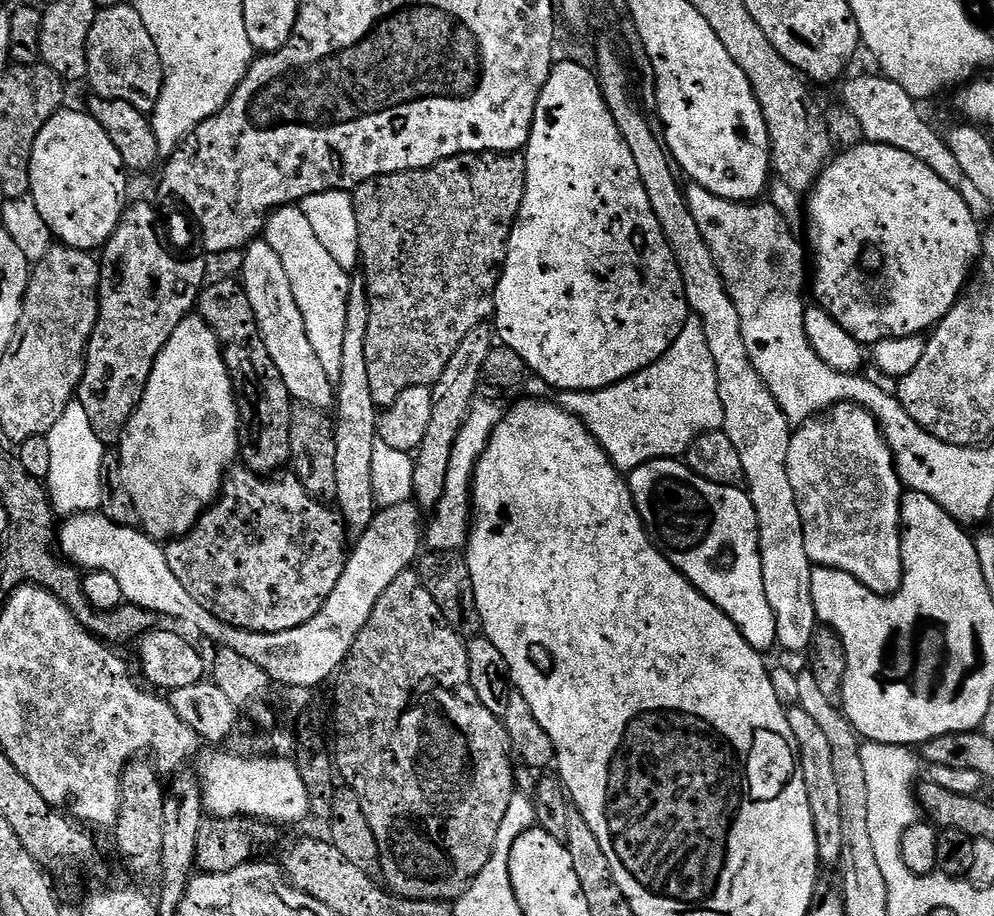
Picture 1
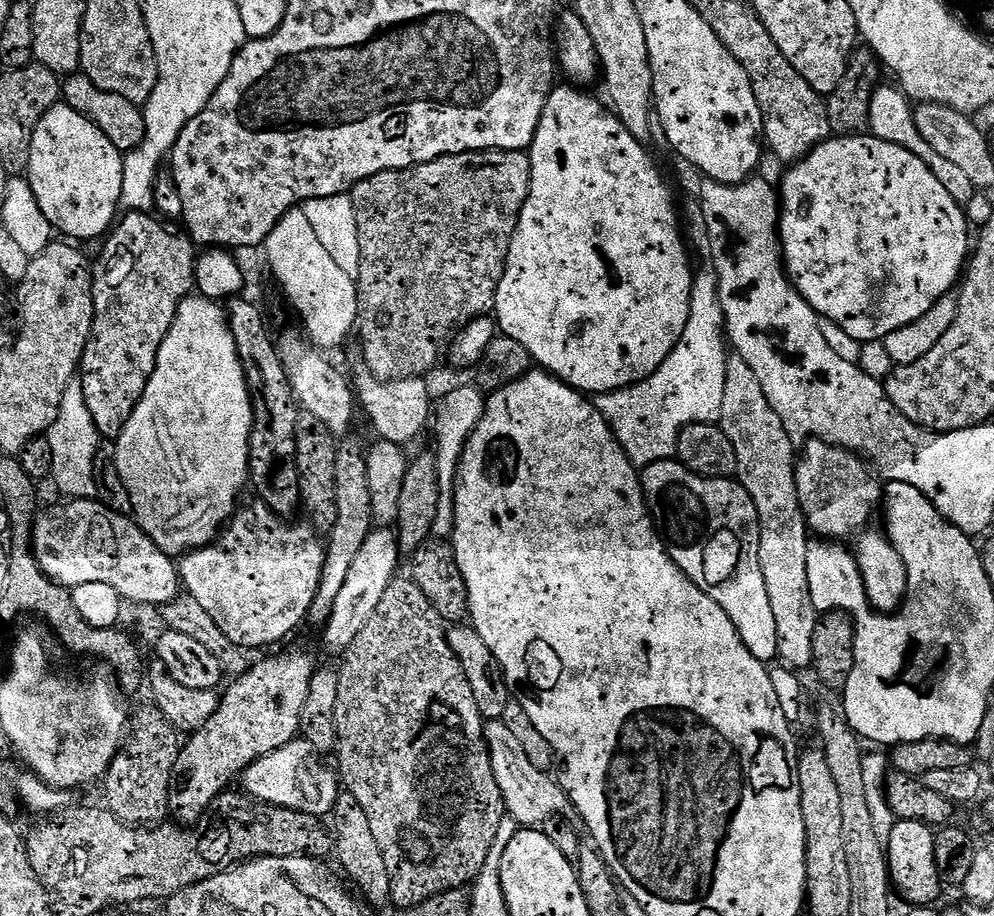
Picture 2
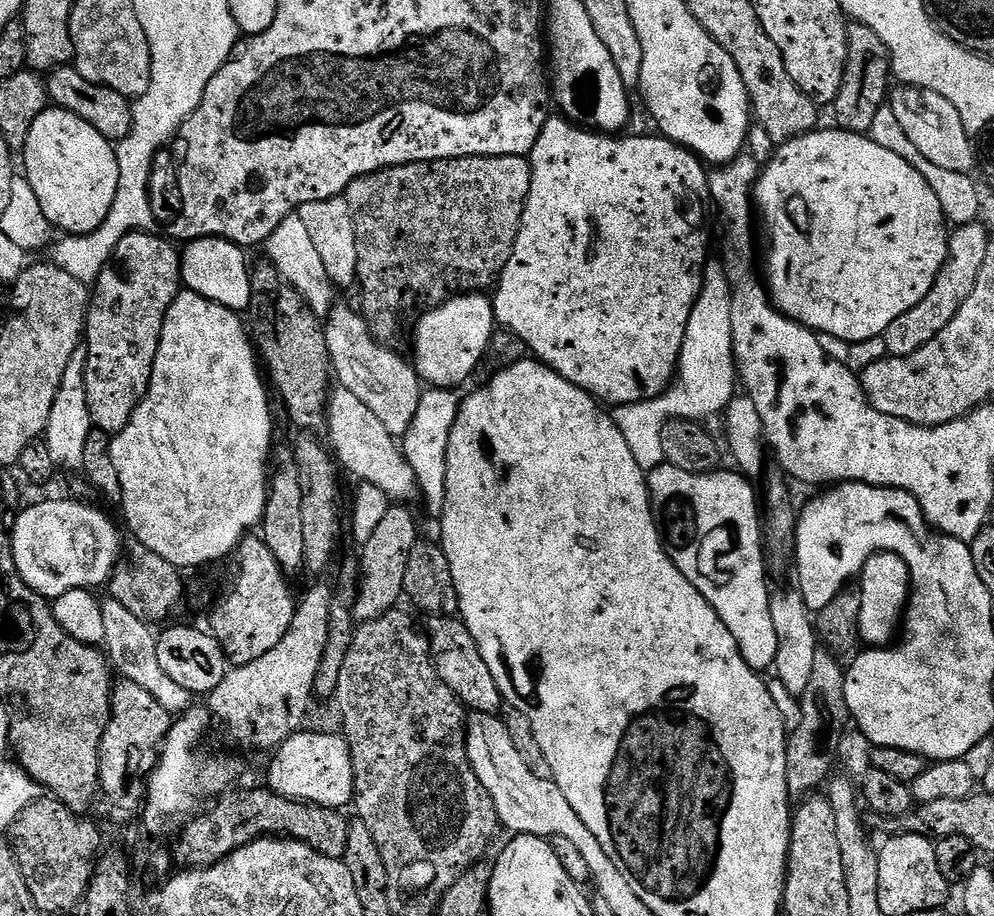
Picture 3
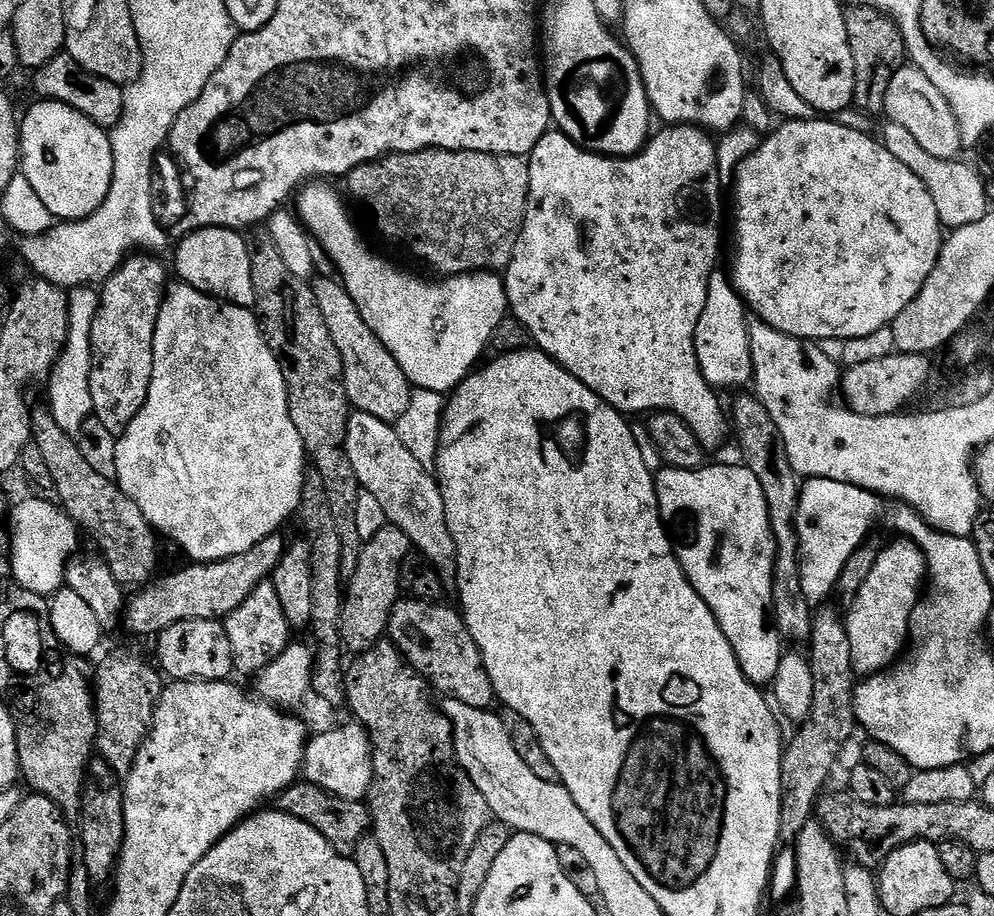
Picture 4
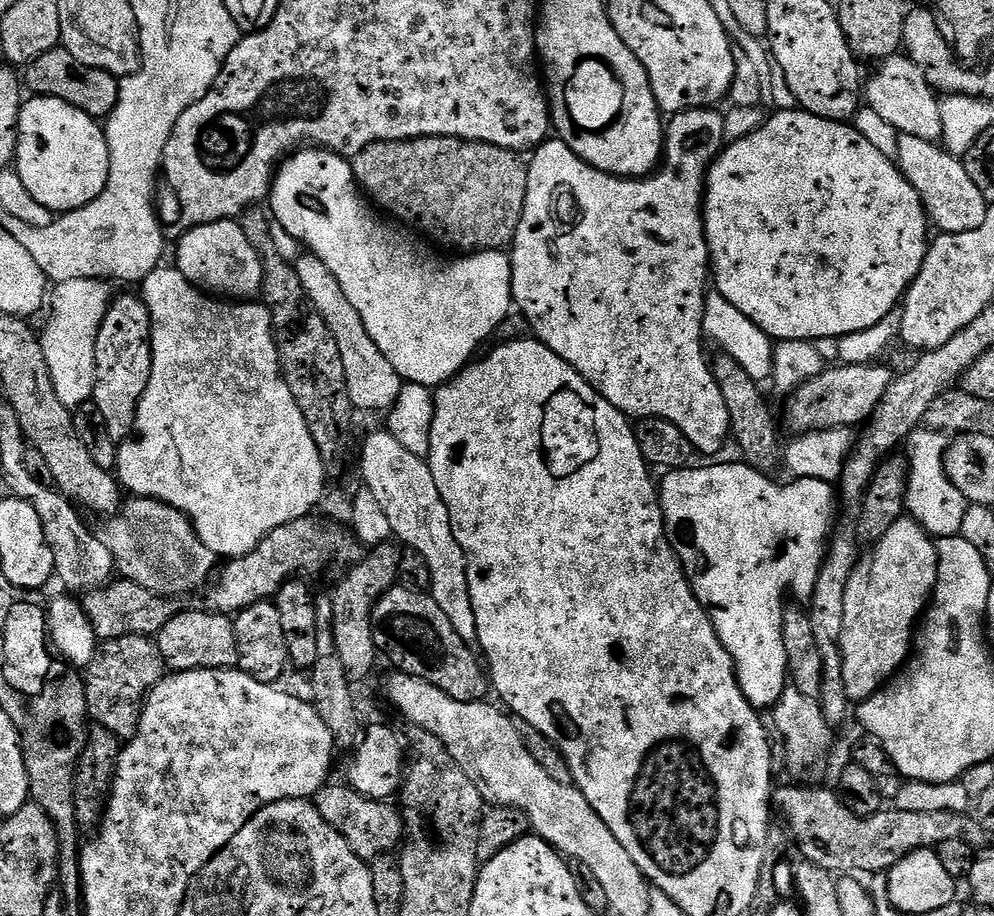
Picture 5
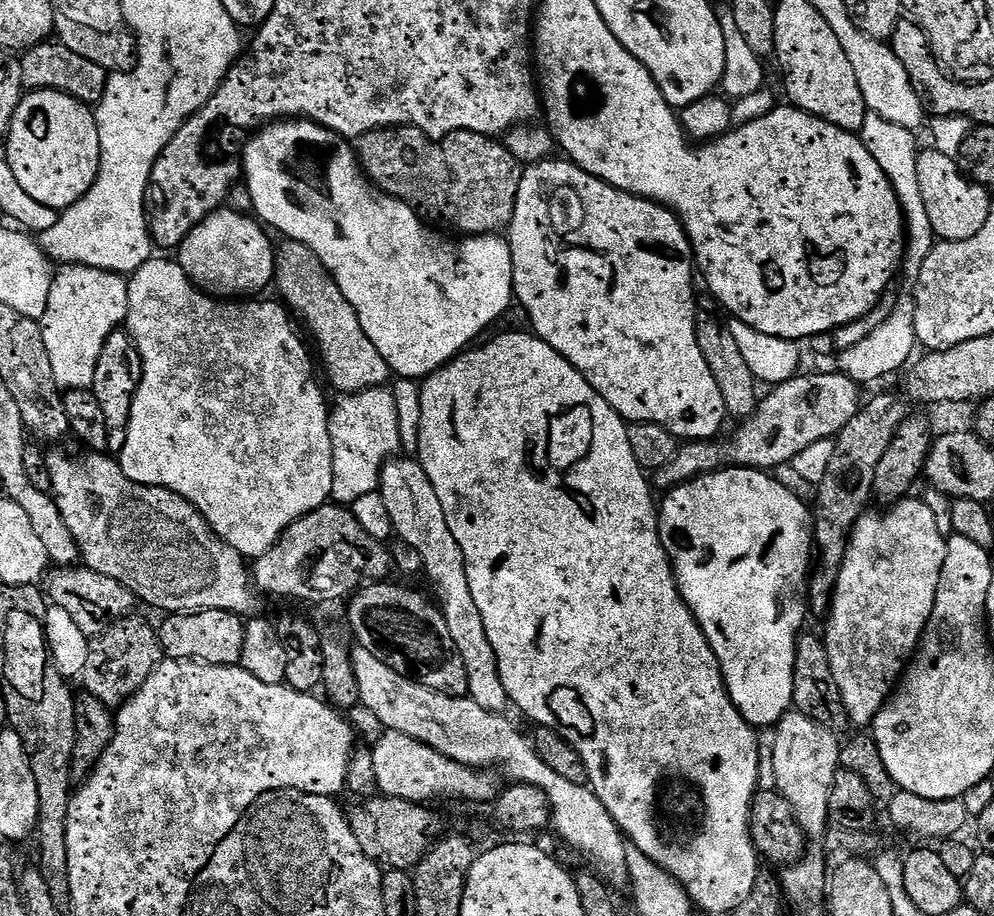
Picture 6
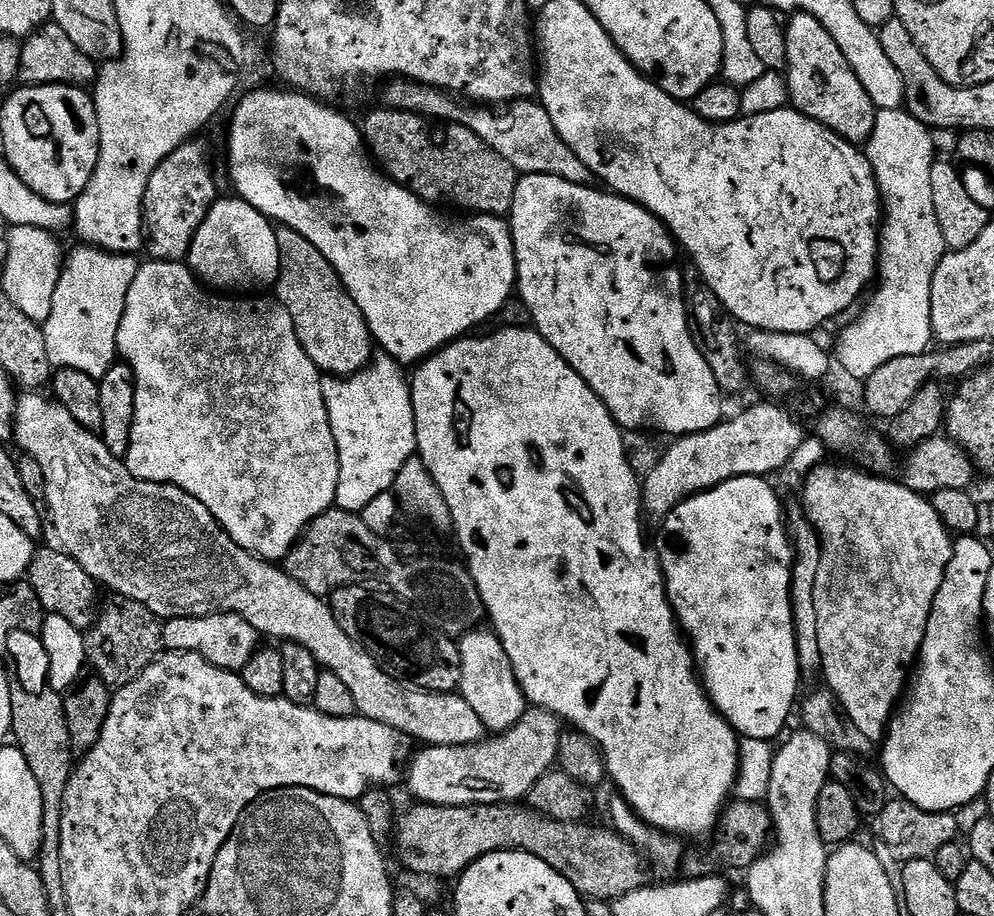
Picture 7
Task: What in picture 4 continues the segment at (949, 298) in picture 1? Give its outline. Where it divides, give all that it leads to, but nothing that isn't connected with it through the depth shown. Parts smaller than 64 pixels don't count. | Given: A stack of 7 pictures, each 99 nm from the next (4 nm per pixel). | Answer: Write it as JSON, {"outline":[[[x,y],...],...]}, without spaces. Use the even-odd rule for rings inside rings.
{"outline":[[[803,118],[781,123],[779,127],[763,137],[758,146],[740,163],[736,171],[736,261],[730,267],[732,285],[740,293],[745,305],[753,313],[757,312],[763,323],[782,330],[782,334],[793,336],[799,340],[825,342],[824,340],[864,340],[875,332],[887,329],[918,298],[918,290],[926,286],[926,278],[930,278],[930,270],[938,262],[940,248],[944,245],[946,236],[938,218],[938,210],[934,207],[934,198],[930,198],[930,190],[922,186],[922,178],[910,170],[910,166],[902,166],[890,150],[884,148],[875,135],[850,130],[846,126],[836,123],[832,118]]]}

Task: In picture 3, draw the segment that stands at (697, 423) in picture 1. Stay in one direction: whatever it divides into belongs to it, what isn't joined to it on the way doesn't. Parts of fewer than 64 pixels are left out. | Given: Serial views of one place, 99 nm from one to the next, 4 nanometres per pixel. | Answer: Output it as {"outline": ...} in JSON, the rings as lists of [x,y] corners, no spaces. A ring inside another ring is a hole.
{"outline":[[[718,258],[709,259],[708,265],[704,267],[704,277],[702,278],[702,290],[698,294],[698,302],[694,302],[694,310],[690,314],[690,322],[686,326],[686,338],[682,342],[682,350],[680,351],[680,363],[678,365],[678,382],[669,386],[665,392],[660,396],[655,396],[652,400],[643,400],[642,402],[634,402],[633,404],[622,404],[615,409],[614,419],[618,430],[622,430],[622,438],[626,438],[626,446],[630,446],[630,450],[634,453],[634,458],[638,462],[638,466],[642,466],[642,470],[647,474],[652,469],[657,468],[659,464],[665,463],[664,451],[662,450],[662,430],[666,426],[666,422],[671,420],[694,420],[697,422],[707,421],[707,416],[719,417],[721,413],[727,409],[728,403],[732,401],[733,396],[737,395],[738,388],[738,365],[736,362],[736,355],[732,347],[734,346],[734,334],[732,333],[732,327],[730,326],[730,320],[732,315],[730,314],[730,306],[732,305],[732,287],[730,282],[726,278],[726,270],[724,264]]]}

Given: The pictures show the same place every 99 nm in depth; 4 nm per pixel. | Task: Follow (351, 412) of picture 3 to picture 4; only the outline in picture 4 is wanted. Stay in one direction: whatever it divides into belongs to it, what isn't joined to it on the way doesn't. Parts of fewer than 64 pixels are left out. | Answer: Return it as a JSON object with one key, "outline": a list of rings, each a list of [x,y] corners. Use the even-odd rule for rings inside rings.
{"outline":[[[353,411],[348,417],[348,433],[344,445],[350,466],[354,466],[354,474],[358,474],[361,489],[378,498],[387,523],[402,529],[413,549],[441,577],[455,577],[456,547],[450,526],[446,522],[446,506],[442,502],[440,486],[435,475],[424,468],[422,462],[418,462],[418,458],[406,450],[406,446],[402,446],[402,438],[398,438],[395,427],[365,412]]]}

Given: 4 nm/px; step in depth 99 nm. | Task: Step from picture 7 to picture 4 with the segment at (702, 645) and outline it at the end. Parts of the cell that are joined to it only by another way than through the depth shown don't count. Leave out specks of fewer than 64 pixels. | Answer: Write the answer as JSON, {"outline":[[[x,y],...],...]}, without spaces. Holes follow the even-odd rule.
{"outline":[[[709,463],[703,468],[670,468],[664,466],[655,473],[656,497],[660,503],[660,517],[664,523],[664,529],[668,531],[668,538],[672,542],[672,551],[676,553],[676,561],[682,566],[682,570],[688,576],[688,580],[694,586],[696,593],[703,598],[706,606],[710,606],[718,626],[722,626],[722,634],[726,634],[726,638],[742,666],[742,672],[746,674],[748,681],[754,685],[771,685],[778,674],[778,666],[782,655],[782,647],[780,648],[782,637],[780,631],[776,629],[773,617],[770,615],[772,610],[772,571],[776,561],[776,543],[770,530],[770,514],[766,506],[766,494],[762,494],[762,485],[758,482],[758,478],[754,478],[752,471],[739,463],[736,463],[737,465],[711,464]],[[830,478],[808,480],[801,487],[798,514],[796,515],[796,533],[800,539],[802,590],[812,605],[823,605],[827,601],[824,599],[835,593],[836,583],[842,574],[842,566],[846,566],[846,558],[850,558],[850,554],[854,554],[854,550],[858,550],[861,544],[868,539],[873,531],[872,524],[878,523],[880,515],[884,512],[884,504],[885,501],[874,492],[868,492],[865,488],[859,488],[846,482],[834,482]]]}

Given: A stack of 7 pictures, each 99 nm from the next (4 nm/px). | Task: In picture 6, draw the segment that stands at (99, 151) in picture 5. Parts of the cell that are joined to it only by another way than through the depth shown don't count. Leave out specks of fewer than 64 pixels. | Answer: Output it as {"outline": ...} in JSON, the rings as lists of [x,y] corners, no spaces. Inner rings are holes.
{"outline":[[[29,91],[21,100],[18,110],[14,110],[14,122],[8,131],[6,143],[6,159],[10,170],[14,170],[18,183],[26,189],[26,194],[30,194],[30,198],[36,199],[37,202],[42,202],[42,206],[57,210],[74,206],[74,202],[82,199],[98,178],[100,143],[95,111],[65,92]]]}

